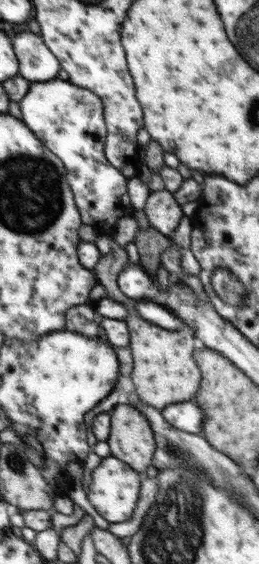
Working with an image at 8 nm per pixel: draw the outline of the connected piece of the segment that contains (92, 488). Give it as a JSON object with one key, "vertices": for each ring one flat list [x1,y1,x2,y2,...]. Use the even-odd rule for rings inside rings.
{"vertices":[[109,455,93,470,93,482,89,486,87,497,95,510,109,523,125,523,133,516,133,510,140,496,143,475,132,470,125,462]]}

